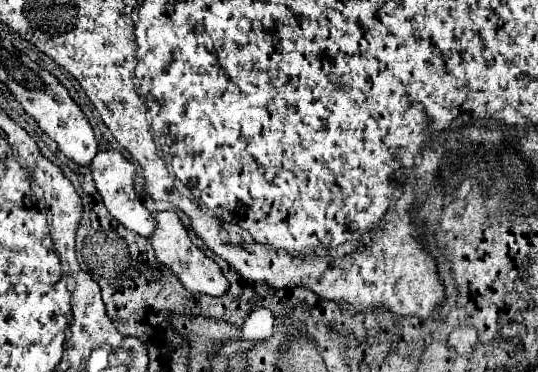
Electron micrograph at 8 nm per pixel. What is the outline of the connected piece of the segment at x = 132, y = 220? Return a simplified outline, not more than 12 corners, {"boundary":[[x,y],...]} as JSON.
{"boundary":[[101,150],[91,174],[105,208],[127,230],[153,236],[157,220],[135,192],[135,166]]}

